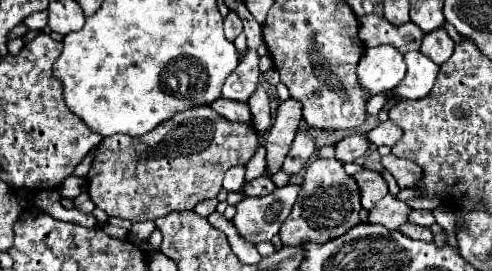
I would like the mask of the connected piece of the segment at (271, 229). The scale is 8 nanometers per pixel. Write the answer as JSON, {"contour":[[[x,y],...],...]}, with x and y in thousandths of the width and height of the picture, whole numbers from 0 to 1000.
{"contour":[[[583,679],[575,694],[559,694],[543,723],[494,731],[482,753],[482,790],[474,804],[478,841],[514,900],[551,886],[591,790],[608,694],[608,679]]]}

